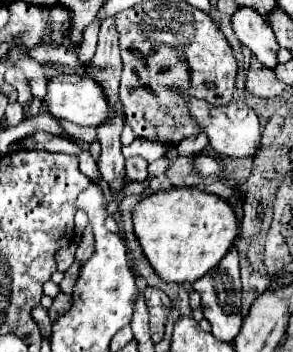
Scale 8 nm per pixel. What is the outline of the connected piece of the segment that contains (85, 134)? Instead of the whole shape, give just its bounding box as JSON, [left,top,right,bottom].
[59,121,97,143]

